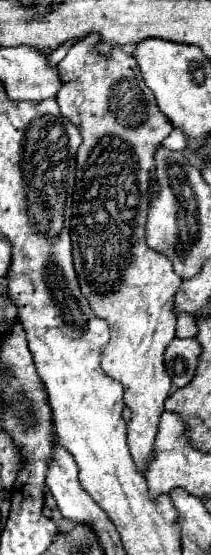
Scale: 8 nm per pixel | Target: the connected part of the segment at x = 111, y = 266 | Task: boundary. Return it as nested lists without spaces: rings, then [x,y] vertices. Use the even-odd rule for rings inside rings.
[[[87,36],[73,44],[69,54],[57,64],[59,78],[63,82],[57,102],[61,114],[71,120],[81,136],[83,144],[77,150],[77,172],[75,172],[75,194],[73,194],[73,216],[71,216],[71,240],[73,240],[73,262],[81,292],[89,300],[93,312],[109,322],[111,338],[103,348],[101,368],[107,376],[119,380],[125,388],[125,404],[131,410],[131,422],[127,424],[129,450],[139,466],[139,472],[147,472],[149,462],[155,458],[155,436],[159,430],[159,418],[163,414],[163,402],[171,390],[171,376],[165,372],[163,354],[175,338],[175,312],[173,296],[181,286],[181,278],[175,274],[171,260],[151,250],[145,244],[145,220],[149,208],[149,188],[155,184],[155,150],[171,134],[163,112],[155,102],[153,92],[143,82],[139,66],[133,56],[123,48],[115,48],[111,56],[99,56],[95,52],[99,40]]]

